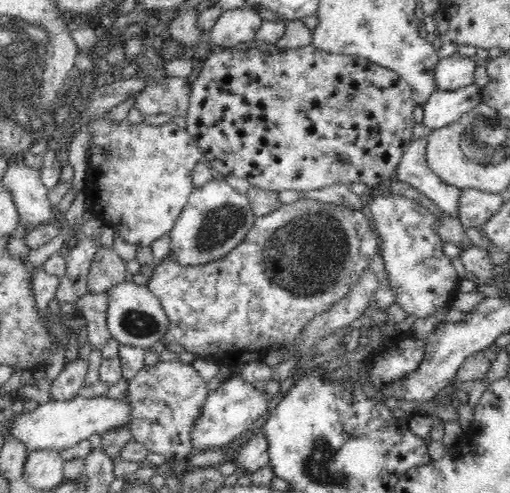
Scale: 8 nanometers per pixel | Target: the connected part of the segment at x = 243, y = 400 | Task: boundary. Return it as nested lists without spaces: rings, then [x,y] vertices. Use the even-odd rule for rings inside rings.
[[[234,376],[223,381],[216,390],[208,392],[197,421],[189,429],[193,452],[218,449],[231,443],[238,435],[249,430],[268,410],[268,402],[266,393],[255,388],[243,377]]]

